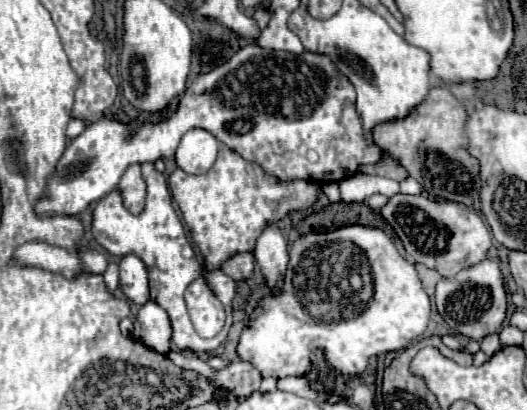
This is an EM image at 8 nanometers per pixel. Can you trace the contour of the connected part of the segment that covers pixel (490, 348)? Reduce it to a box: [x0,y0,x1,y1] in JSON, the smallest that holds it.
[482,334,502,356]

